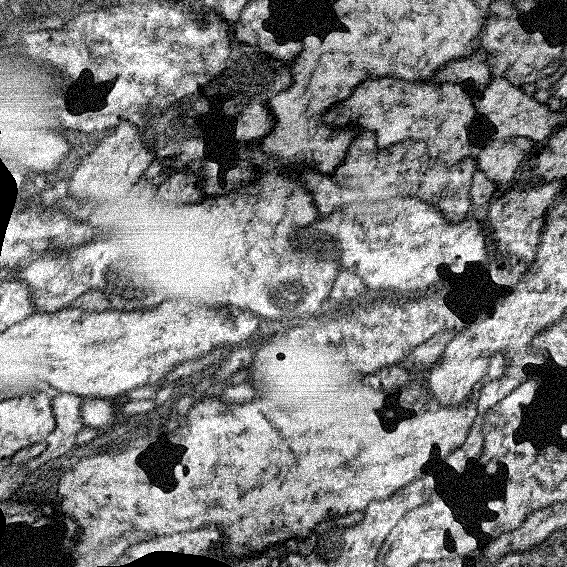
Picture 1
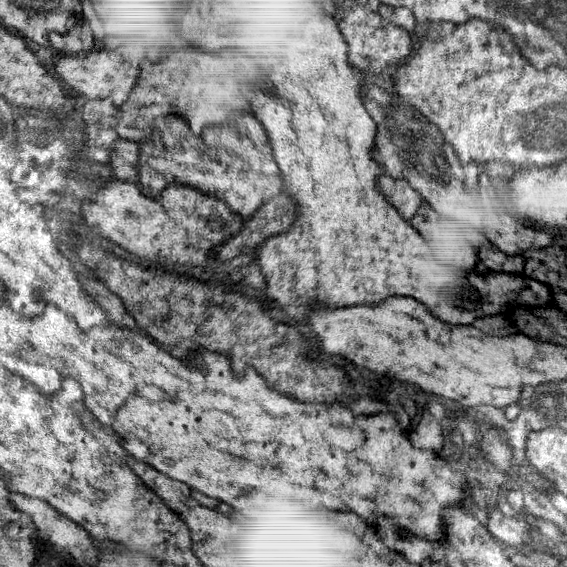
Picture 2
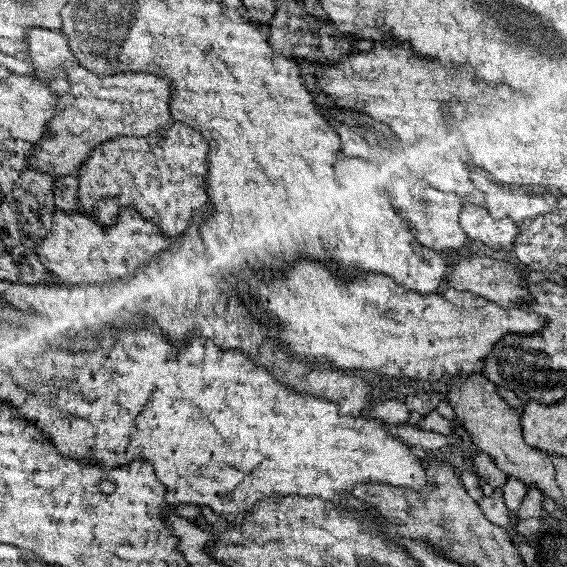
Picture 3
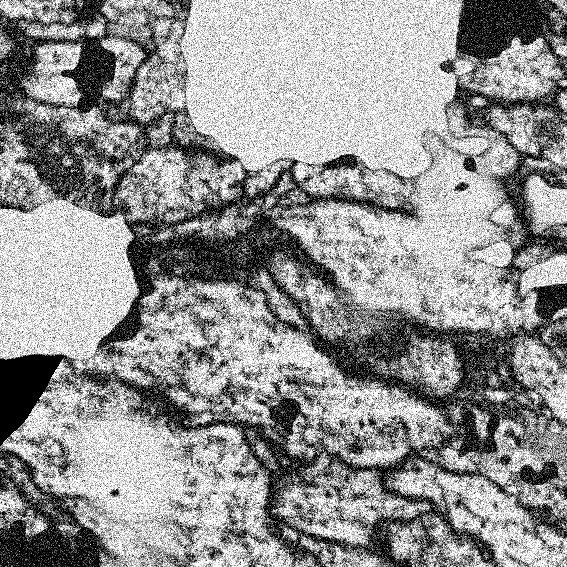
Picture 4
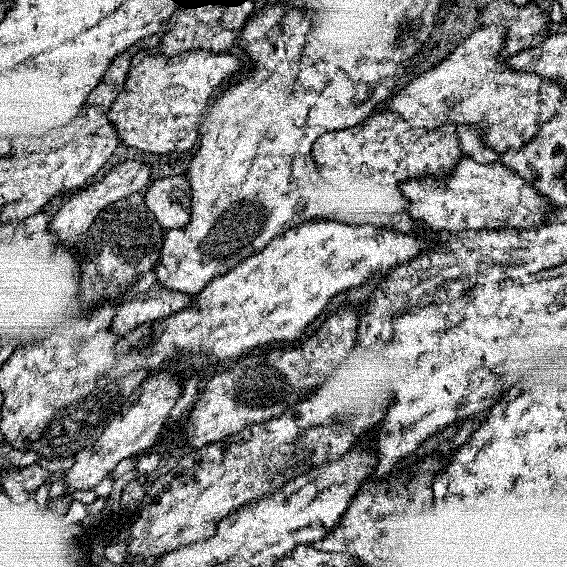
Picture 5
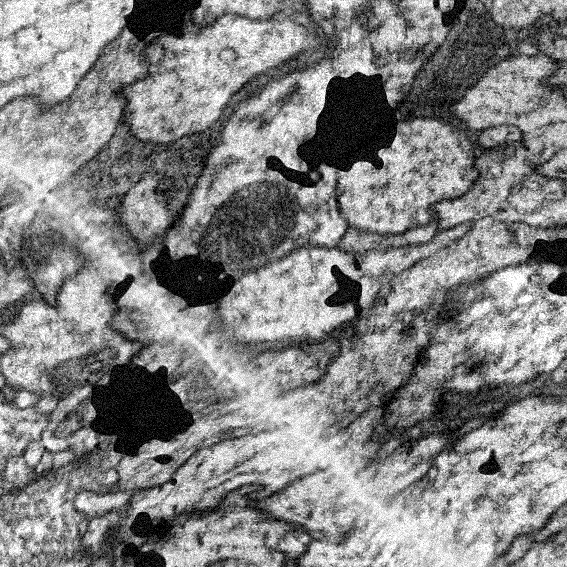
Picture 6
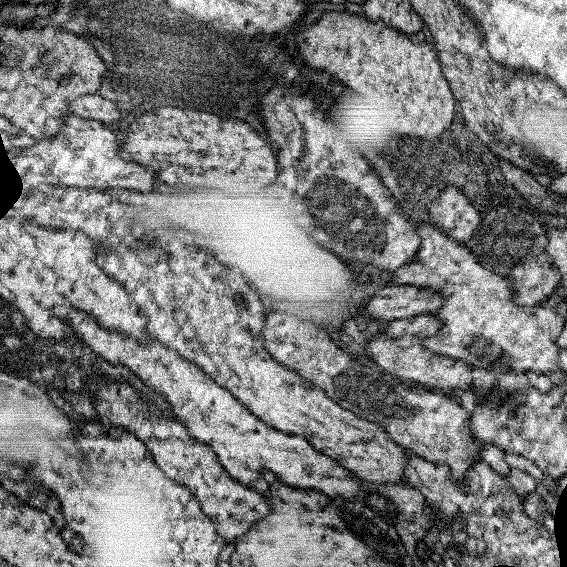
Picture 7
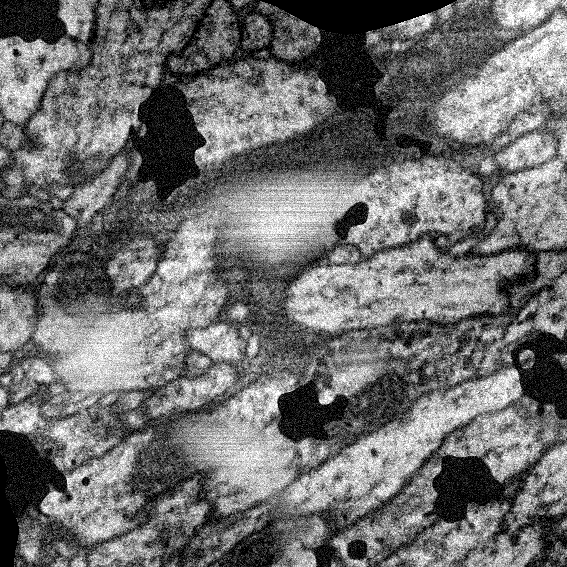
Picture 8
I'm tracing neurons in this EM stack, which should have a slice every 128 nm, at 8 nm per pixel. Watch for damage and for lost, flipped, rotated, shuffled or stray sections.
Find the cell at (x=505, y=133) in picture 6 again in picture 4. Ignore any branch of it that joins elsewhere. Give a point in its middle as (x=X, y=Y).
(x=160, y=132)

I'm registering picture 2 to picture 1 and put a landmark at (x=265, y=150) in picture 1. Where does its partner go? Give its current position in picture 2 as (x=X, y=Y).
(x=357, y=170)

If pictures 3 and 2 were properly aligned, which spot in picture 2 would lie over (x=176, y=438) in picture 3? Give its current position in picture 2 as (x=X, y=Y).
(x=169, y=423)

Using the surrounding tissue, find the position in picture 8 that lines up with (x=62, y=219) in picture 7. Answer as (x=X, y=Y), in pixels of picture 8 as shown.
(x=540, y=284)

